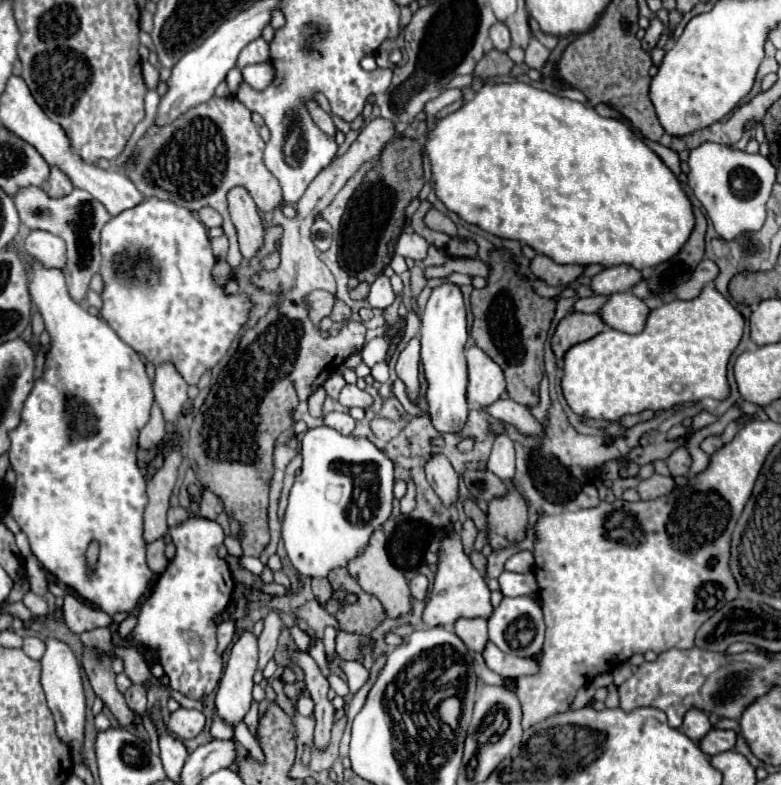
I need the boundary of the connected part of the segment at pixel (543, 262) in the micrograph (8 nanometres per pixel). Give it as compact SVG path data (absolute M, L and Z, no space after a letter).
M538 254L532 262L530 262L530 270L536 278L544 280L548 286L568 286L570 282L574 282L584 266L560 266L556 262L552 262L550 258Z

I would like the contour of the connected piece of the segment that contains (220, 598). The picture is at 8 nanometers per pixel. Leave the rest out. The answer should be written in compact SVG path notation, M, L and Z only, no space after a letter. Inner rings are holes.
M188 516L178 526L168 528L168 536L176 546L176 556L160 574L152 594L142 604L138 624L134 626L128 640L158 652L158 660L170 678L170 686L184 696L198 700L216 690L224 668L224 660L216 652L216 616L224 612L234 590L230 568L226 560L218 556L218 546L226 536L218 522L202 516ZM186 628L194 630L204 642L200 660L190 654L186 642L180 636L180 630Z

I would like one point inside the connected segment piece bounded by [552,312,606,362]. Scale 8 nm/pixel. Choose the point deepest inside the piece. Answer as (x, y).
(575, 328)

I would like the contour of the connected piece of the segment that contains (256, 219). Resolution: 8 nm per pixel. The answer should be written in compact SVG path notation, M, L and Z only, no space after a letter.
M232 188L228 192L228 206L232 222L238 230L240 252L246 260L252 260L264 242L264 224L256 204L244 188Z

